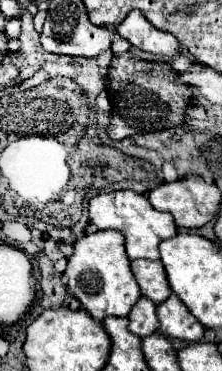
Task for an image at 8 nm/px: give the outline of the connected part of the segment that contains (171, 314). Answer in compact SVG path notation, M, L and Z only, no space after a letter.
M171 295L167 301L157 305L157 317L161 323L159 331L167 337L199 341L205 333L205 327L191 315L191 311L177 295Z

